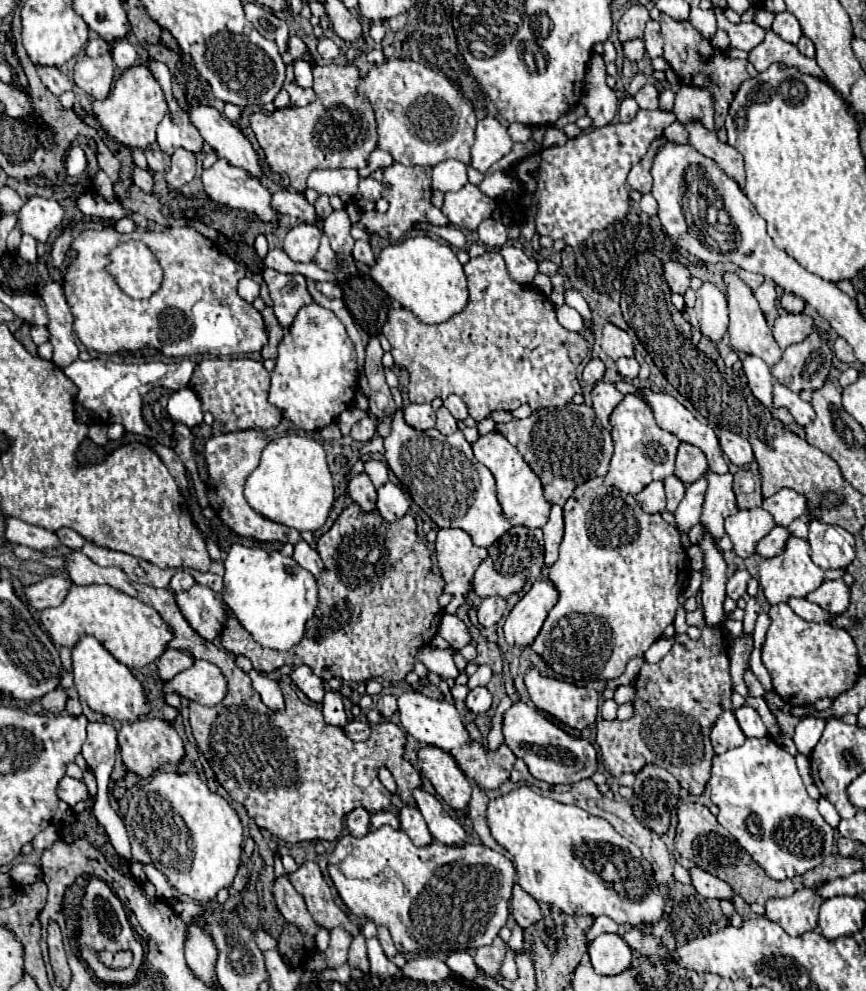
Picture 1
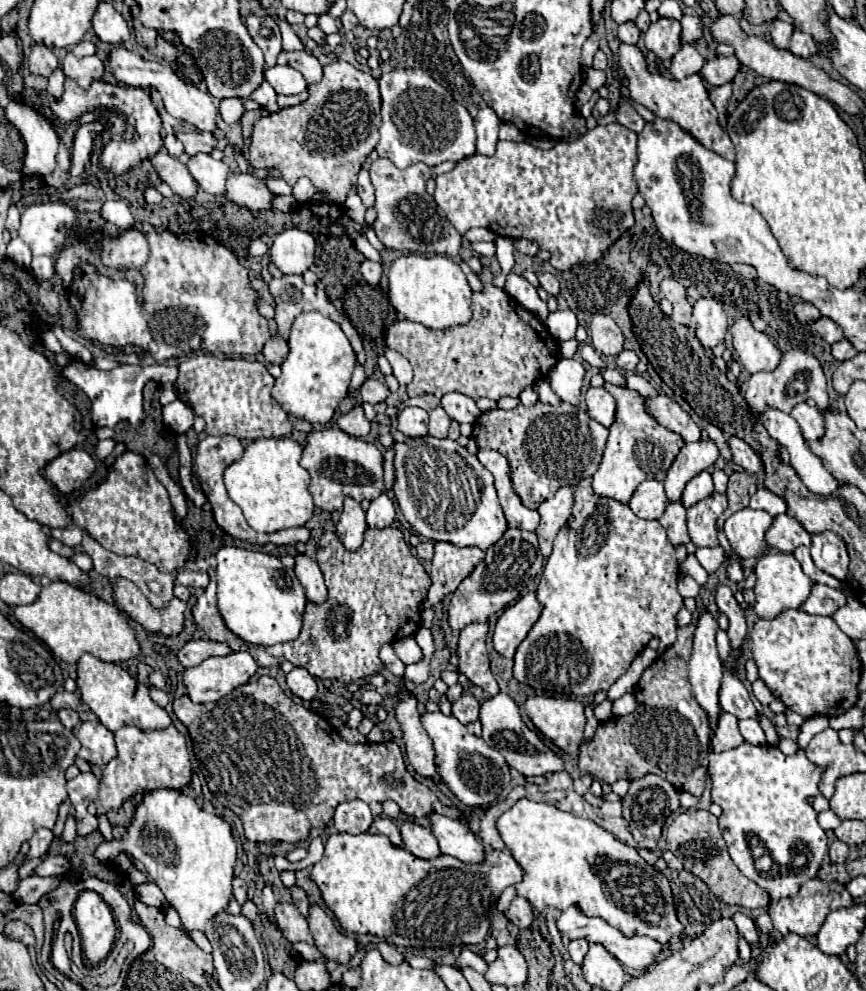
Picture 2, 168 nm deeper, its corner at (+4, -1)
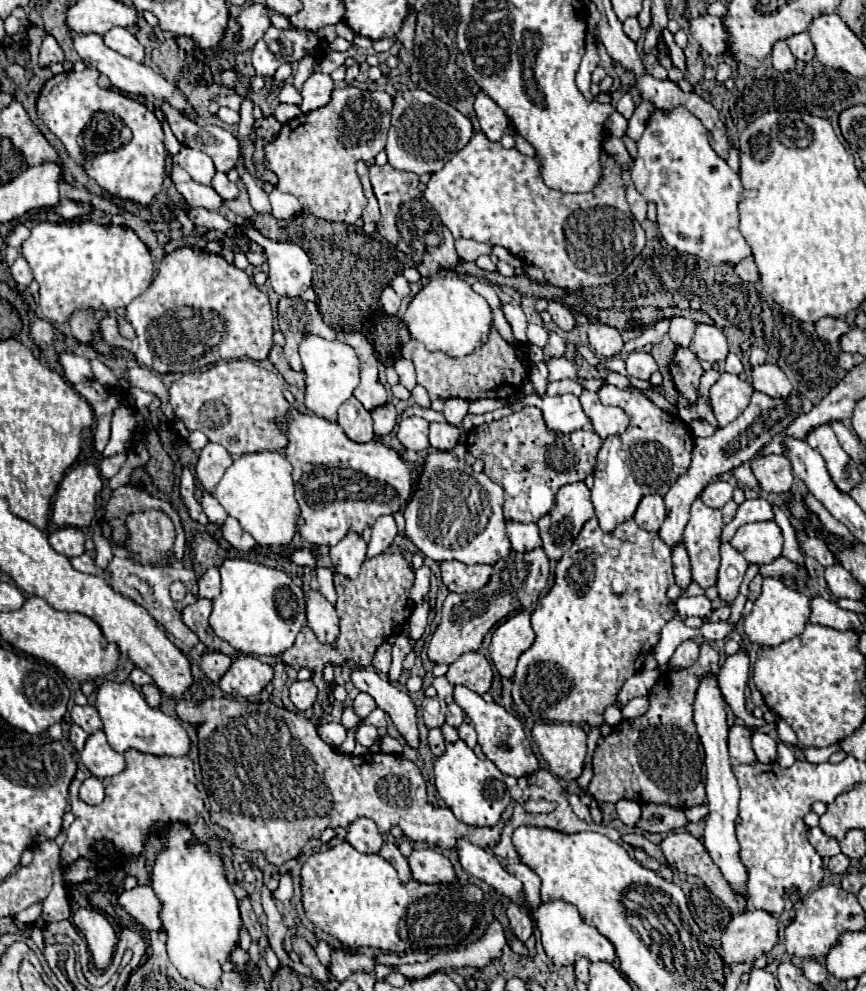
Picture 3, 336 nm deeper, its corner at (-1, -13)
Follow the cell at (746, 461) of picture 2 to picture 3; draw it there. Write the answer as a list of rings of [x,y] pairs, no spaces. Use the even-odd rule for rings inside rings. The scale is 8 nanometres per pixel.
[[[777,454],[755,456],[751,460],[751,470],[753,470],[761,490],[765,490],[765,492],[783,494],[783,492],[789,492],[789,488],[793,484],[791,464],[783,454],[781,456],[777,456]]]

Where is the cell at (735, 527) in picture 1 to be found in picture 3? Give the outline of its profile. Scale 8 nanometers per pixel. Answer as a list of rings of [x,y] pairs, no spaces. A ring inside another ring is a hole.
[[[773,520],[743,524],[733,536],[731,546],[741,552],[749,564],[771,564],[783,550],[781,528]]]

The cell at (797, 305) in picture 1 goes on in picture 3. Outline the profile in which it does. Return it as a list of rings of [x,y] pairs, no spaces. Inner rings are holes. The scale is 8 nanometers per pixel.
[[[825,316],[825,318],[821,318],[821,320],[815,322],[815,330],[817,330],[819,338],[829,340],[829,342],[837,342],[849,330],[849,324],[843,318]]]

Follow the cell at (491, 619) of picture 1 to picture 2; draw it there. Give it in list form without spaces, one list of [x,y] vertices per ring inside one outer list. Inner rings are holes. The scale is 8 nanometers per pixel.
[[[470,624],[460,632],[456,648],[458,656],[456,670],[464,674],[473,684],[486,684],[486,692],[494,696],[500,689],[492,676],[486,650],[486,634],[488,634],[488,624]]]

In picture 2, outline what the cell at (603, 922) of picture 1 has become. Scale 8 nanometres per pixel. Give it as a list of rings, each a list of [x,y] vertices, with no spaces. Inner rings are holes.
[[[572,940],[572,942],[568,944],[568,952],[570,952],[574,964],[582,964],[584,954],[588,952],[588,942],[586,942],[586,940]]]

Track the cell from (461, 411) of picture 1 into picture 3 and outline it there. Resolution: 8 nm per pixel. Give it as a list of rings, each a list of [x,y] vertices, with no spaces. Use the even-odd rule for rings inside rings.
[[[449,398],[445,402],[445,418],[449,424],[459,424],[465,416],[467,416],[467,410],[469,410],[469,402],[467,400],[461,400],[461,398]]]

